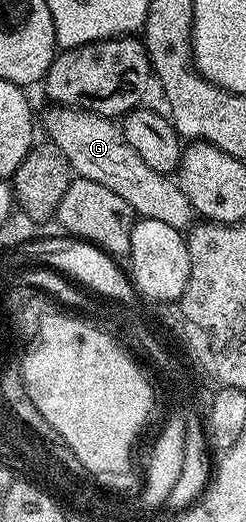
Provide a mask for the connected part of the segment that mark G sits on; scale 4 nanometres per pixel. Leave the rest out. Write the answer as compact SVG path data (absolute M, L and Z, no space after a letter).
M50 107L46 113L46 133L50 136L47 138L64 151L77 176L92 179L92 183L104 183L108 191L116 191L139 218L160 219L160 223L168 223L168 227L176 227L179 231L189 230L195 224L192 203L188 203L188 195L184 195L177 180L160 171L152 171L152 167L132 151L117 120L83 109Z

